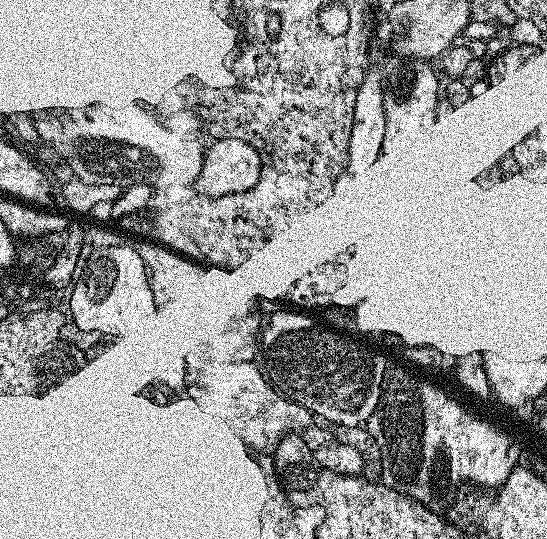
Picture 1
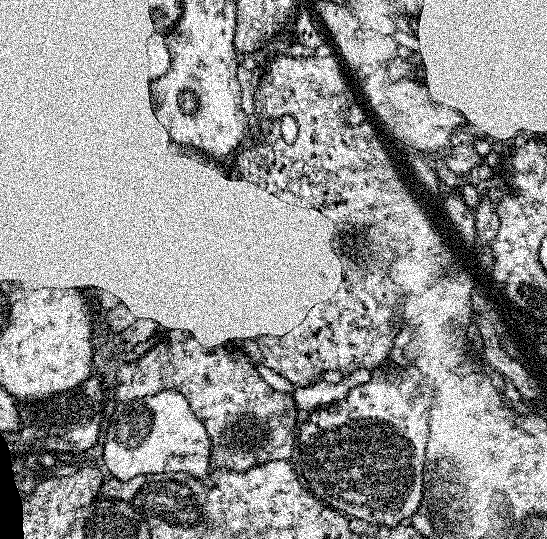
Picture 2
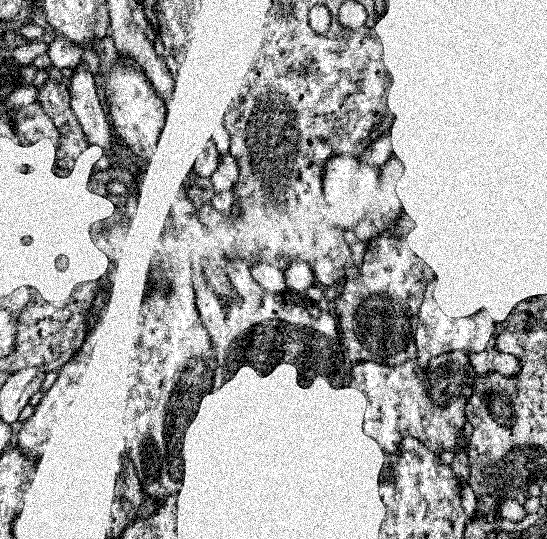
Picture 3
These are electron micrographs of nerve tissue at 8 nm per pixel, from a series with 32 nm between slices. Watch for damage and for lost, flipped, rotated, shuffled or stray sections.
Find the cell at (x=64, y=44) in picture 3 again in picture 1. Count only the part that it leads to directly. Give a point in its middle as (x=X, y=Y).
(x=455, y=62)

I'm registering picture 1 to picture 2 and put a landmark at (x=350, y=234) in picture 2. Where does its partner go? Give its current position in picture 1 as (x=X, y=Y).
(x=311, y=142)

